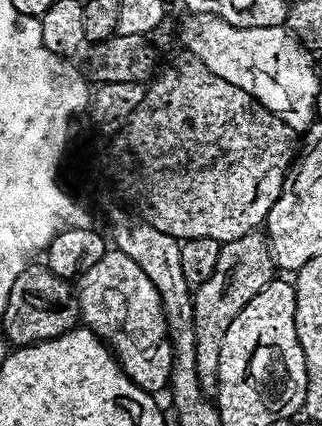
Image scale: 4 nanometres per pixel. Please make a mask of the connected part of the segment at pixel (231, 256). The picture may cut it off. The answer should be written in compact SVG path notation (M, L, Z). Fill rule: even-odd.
M253 233L246 237L238 237L234 241L223 244L218 253L218 265L214 265L214 273L206 277L201 287L195 288L192 297L194 309L194 365L200 389L205 393L216 390L218 381L218 361L222 357L222 340L226 337L226 329L230 329L230 321L242 313L242 309L264 286L274 277L272 254L268 252L268 241L263 234Z

